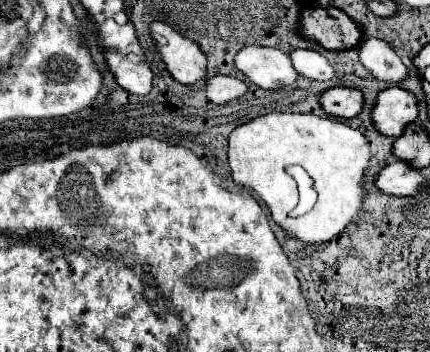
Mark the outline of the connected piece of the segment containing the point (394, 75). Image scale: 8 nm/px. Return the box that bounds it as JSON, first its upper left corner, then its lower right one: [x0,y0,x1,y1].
[359,37,409,83]

